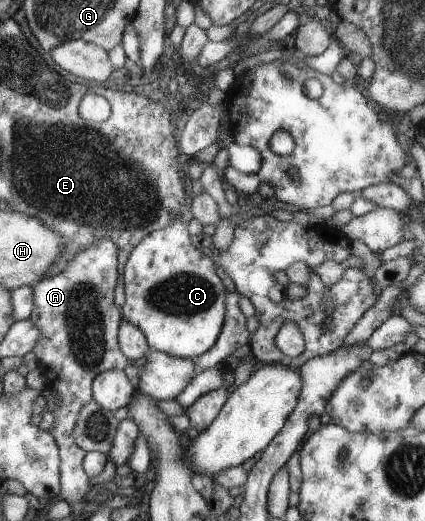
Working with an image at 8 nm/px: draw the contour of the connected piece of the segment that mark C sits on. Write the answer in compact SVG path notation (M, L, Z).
M176 214L162 231L153 231L140 239L124 263L122 283L124 302L120 307L123 320L132 323L145 335L150 348L167 355L193 359L206 352L215 343L224 318L224 297L226 289L215 274L215 261L205 251L191 245L186 225Z

